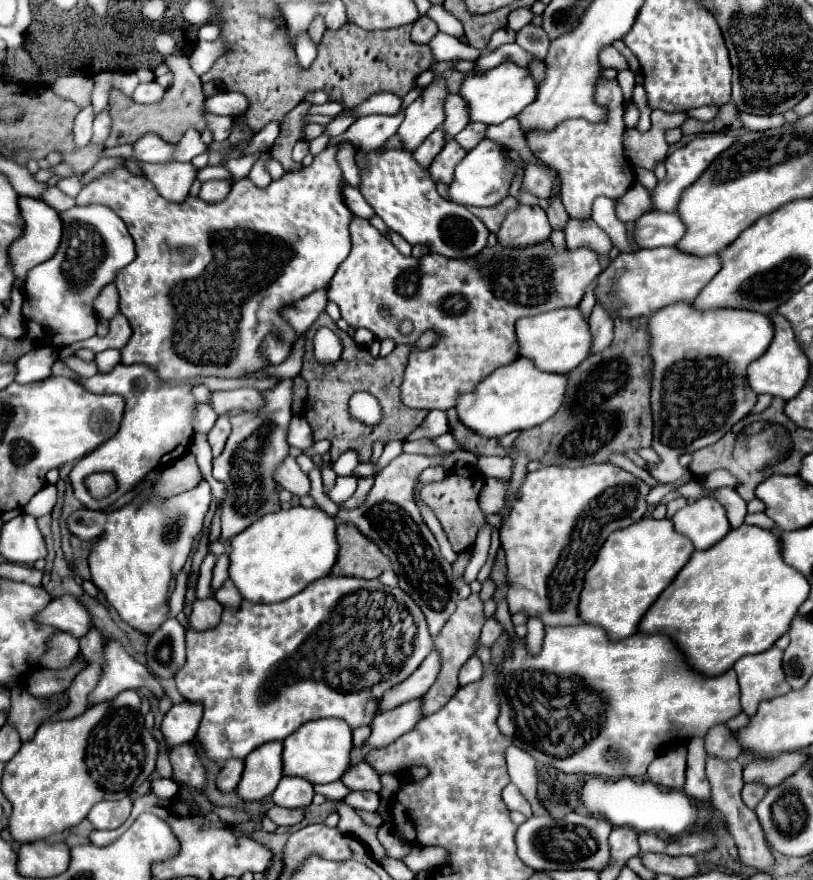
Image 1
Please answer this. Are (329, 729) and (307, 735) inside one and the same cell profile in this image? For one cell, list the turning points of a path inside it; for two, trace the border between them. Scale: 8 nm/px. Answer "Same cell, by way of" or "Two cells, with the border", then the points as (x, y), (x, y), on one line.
Same cell, by way of (318, 732)

